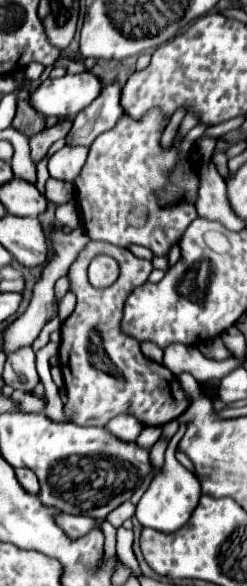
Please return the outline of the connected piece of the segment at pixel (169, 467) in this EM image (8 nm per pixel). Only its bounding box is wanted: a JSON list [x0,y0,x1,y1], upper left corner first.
[135,425,201,533]

